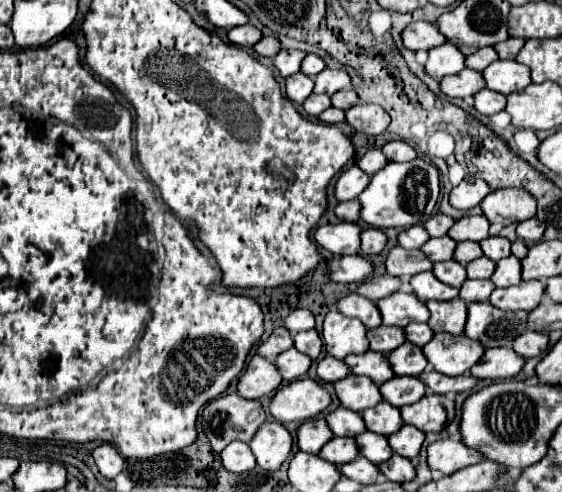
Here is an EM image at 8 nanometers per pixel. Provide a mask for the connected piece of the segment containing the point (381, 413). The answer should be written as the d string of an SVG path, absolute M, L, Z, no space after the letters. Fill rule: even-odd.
M380 402L378 406L364 410L362 412L362 420L366 424L366 430L382 434L382 436L394 434L404 424L402 418L400 418L400 412L388 402Z

